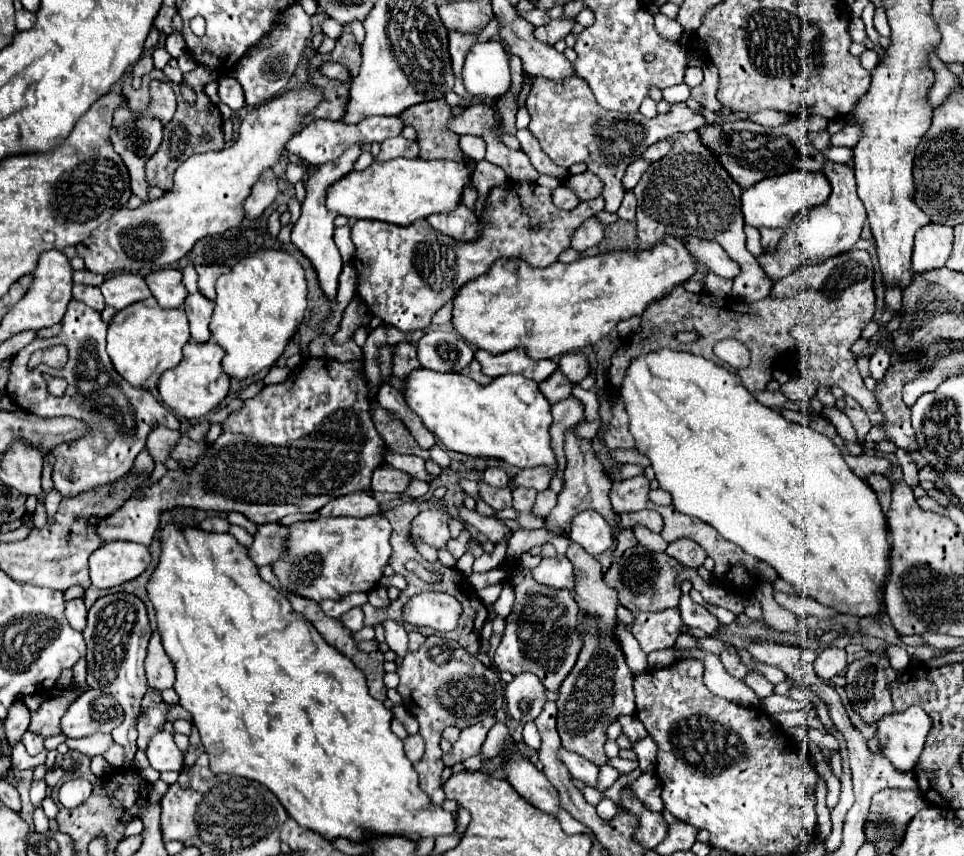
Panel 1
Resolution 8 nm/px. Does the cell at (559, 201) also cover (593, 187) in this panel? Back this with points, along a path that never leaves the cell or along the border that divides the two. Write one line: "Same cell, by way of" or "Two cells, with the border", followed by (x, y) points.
Two cells, with the border (563, 185), (566, 185), (566, 188), (573, 189), (573, 191), (577, 193), (581, 203)

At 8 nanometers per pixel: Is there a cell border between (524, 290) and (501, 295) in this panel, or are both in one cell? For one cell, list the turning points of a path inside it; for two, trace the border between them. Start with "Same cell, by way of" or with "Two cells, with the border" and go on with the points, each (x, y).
Same cell, by way of (513, 299)

